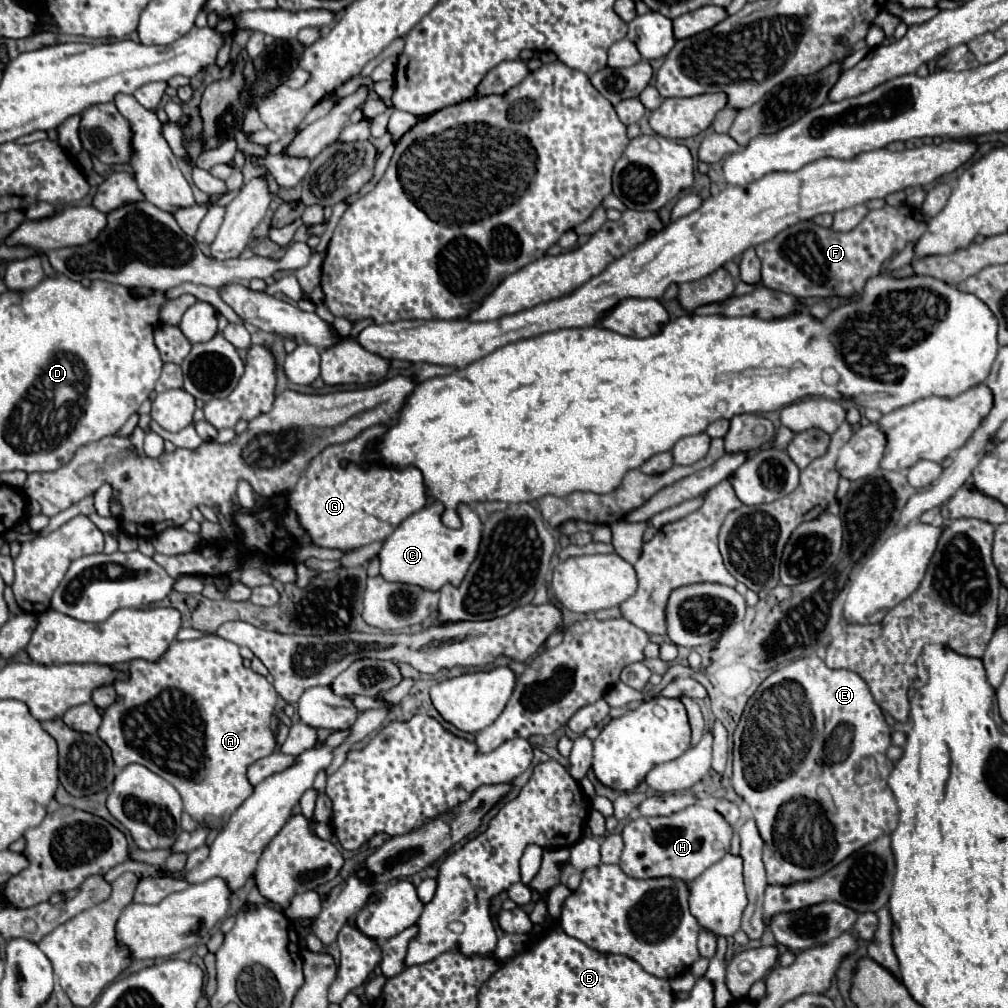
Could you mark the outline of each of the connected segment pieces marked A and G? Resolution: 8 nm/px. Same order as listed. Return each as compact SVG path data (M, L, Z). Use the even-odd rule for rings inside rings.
M205 635L195 641L175 641L155 663L143 659L131 661L127 675L117 679L113 687L117 699L103 711L99 737L111 749L115 765L143 763L179 791L183 807L195 823L211 829L223 827L231 813L253 791L247 781L247 765L275 751L275 735L271 733L271 717L277 703L275 687L263 675L243 665L235 643L219 639L217 635Z
M375 425L347 443L327 447L311 461L309 469L289 493L289 507L297 513L299 525L309 531L315 545L353 551L373 541L383 541L403 519L425 507L427 489L417 467L397 469L381 463L365 467L367 451L387 433L387 429L389 425ZM341 461L347 465L343 467Z

